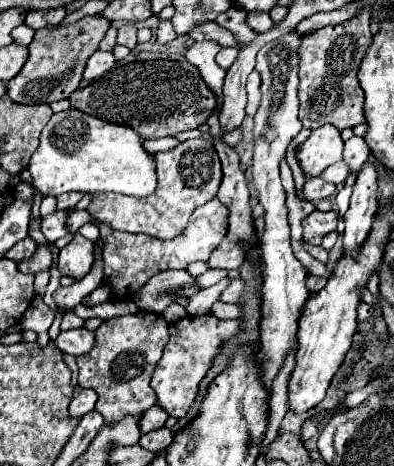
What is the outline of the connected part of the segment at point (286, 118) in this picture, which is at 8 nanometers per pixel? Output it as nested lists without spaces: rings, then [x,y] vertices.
[[[289,33],[287,37],[279,37],[279,41],[267,43],[257,57],[255,69],[261,73],[261,107],[255,115],[255,153],[253,153],[253,185],[259,195],[259,203],[265,207],[265,233],[261,237],[261,257],[263,257],[263,299],[261,299],[261,361],[263,365],[263,383],[271,389],[271,381],[277,375],[285,353],[297,341],[297,323],[303,311],[303,305],[309,297],[309,289],[305,285],[305,269],[295,259],[289,245],[289,223],[287,223],[287,207],[285,207],[285,189],[279,179],[279,161],[285,157],[285,149],[291,139],[301,131],[301,123],[297,119],[299,111],[299,45],[301,35]]]

